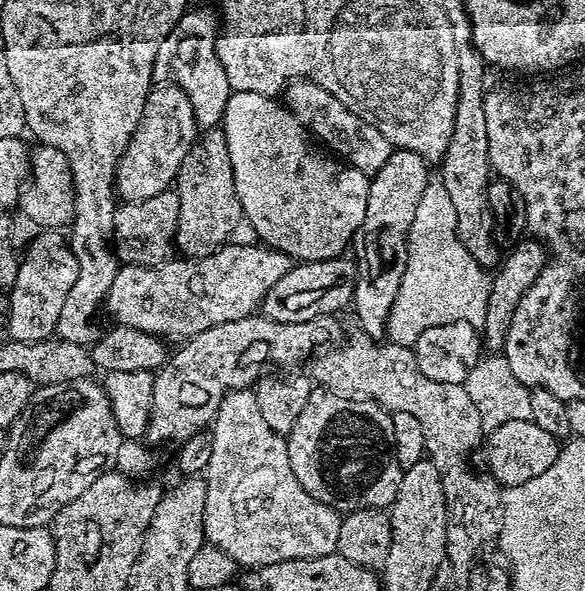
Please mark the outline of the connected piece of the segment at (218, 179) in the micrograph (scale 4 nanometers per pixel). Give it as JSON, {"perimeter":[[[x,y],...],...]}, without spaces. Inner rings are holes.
{"perimeter":[[[220,127],[206,128],[193,141],[187,150],[187,158],[183,158],[183,166],[179,166],[175,191],[179,198],[179,222],[177,223],[177,239],[175,248],[182,257],[200,258],[210,256],[228,241],[235,222],[243,215],[239,194],[235,190],[235,178],[231,170],[231,156],[227,154],[227,138]]]}

